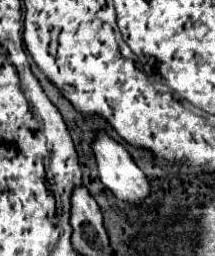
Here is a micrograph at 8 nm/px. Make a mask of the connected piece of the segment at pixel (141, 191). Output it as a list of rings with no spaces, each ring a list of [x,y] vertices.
[[[96,131],[96,137],[92,141],[92,151],[98,163],[98,173],[102,183],[118,199],[140,203],[148,195],[150,185],[144,173],[138,169],[132,155],[106,131]]]

